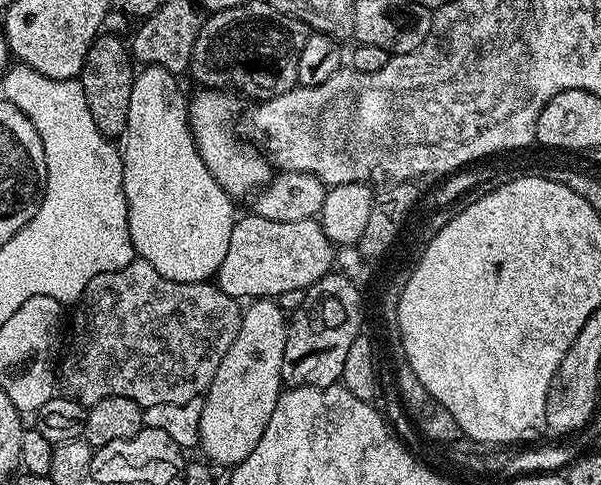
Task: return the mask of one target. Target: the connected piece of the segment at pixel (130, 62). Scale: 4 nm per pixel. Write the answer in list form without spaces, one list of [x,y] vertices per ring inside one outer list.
[[[108,32],[98,34],[97,39],[89,46],[87,60],[83,60],[79,81],[83,96],[87,96],[87,108],[91,108],[91,120],[95,120],[95,128],[99,128],[99,132],[103,132],[107,139],[117,140],[125,133],[134,77],[135,62],[126,39],[124,42]]]

